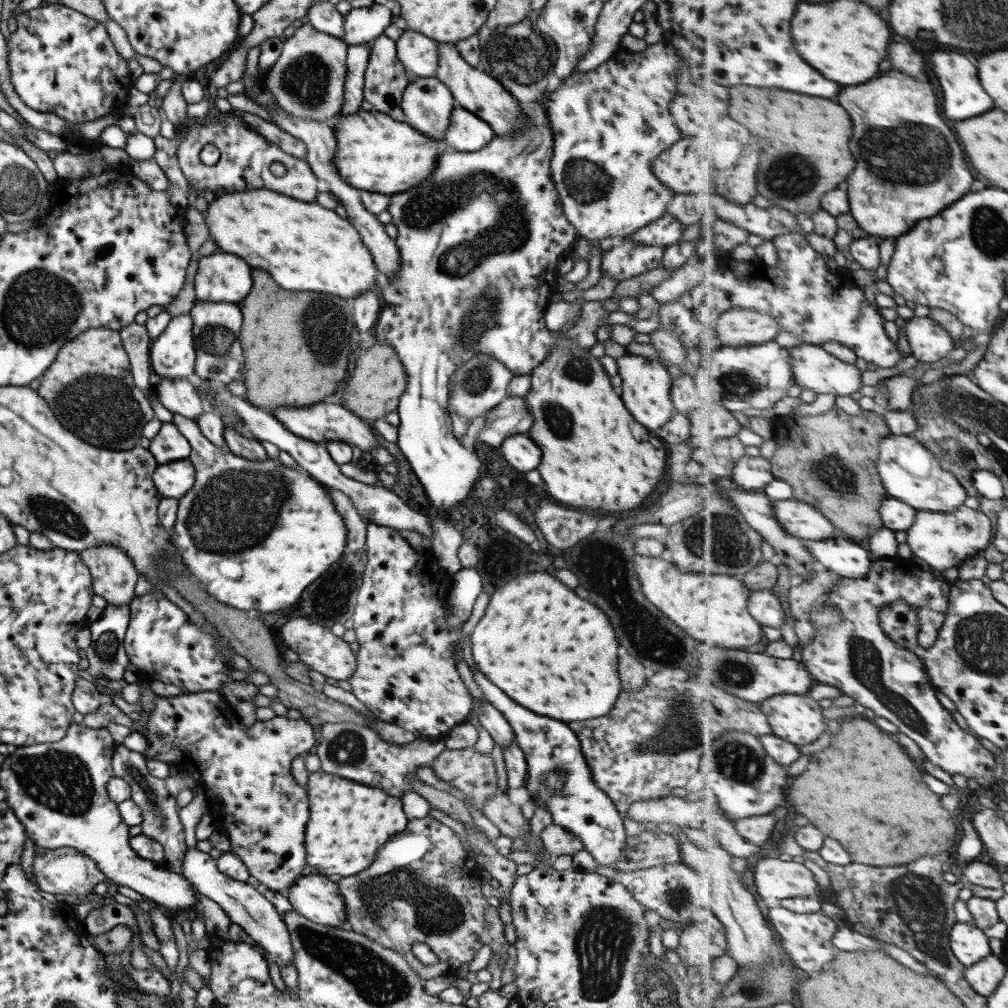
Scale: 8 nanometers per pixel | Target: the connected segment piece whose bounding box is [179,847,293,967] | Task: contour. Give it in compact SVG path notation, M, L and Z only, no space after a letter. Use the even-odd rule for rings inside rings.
M186 847L179 872L197 892L216 902L230 922L238 924L248 935L249 941L263 948L278 967L292 964L293 950L285 923L271 903L258 893L251 883L239 882L220 873L215 859L211 858L209 853L201 852L195 847Z

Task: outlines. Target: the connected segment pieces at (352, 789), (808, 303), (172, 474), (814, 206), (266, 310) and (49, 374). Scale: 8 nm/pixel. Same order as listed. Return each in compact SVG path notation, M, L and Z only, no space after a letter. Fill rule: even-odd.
M321 770L309 773L306 785L309 821L303 837L305 862L319 875L337 878L361 872L371 864L375 850L387 842L387 834L401 832L409 822L400 798L377 788Z
M788 232L788 234L780 234L772 242L777 250L779 265L769 265L767 261L760 258L740 262L740 260L731 261L726 256L721 257L713 277L706 274L702 276L701 283L683 292L677 299L660 303L659 326L677 334L682 346L695 356L704 346L708 345L707 338L716 330L716 325L724 312L734 307L749 308L771 314L781 324L783 331L791 332L805 343L822 346L827 342L839 342L851 348L858 358L883 368L893 368L903 359L897 348L897 342L893 342L885 332L885 318L881 316L877 304L869 302L863 294L863 289L852 284L851 294L849 294L850 283L846 280L846 275L832 272L825 256L812 248L805 235Z
M189 459L156 465L151 481L162 498L178 500L194 484L194 468Z
M735 86L735 88L731 88L731 108L729 108L729 112L731 112L731 118L735 118L737 122L741 122L747 128L751 128L751 132L755 136L759 136L759 138L765 138L765 136L779 138L779 142L783 142L789 148L789 152L805 156L805 160L813 162L813 166L817 168L817 182L815 182L815 186L807 194L803 194L801 202L797 198L797 204L793 203L793 198L777 196L777 192L759 174L759 192L777 207L789 210L791 213L804 213L813 216L822 209L823 194L829 192L829 190L835 190L855 170L855 158L853 158L853 154L849 150L849 138L853 136L851 116L847 114L847 110L843 106L839 106L839 104L835 104L831 100L813 98L813 96L799 96L795 92L771 92L769 88L761 90L761 88Z
M251 270L251 280L251 292L237 304L243 314L239 336L245 358L241 376L243 384L247 382L243 398L270 415L283 406L305 408L323 402L325 396L335 392L337 382L343 380L343 376L347 378L345 362L349 354L349 334L353 330L352 300L323 292L285 292L275 286L263 270ZM265 330L273 334L269 342L265 342Z
M105 327L89 328L71 342L63 344L57 358L43 372L37 394L47 402L55 420L67 428L75 438L103 450L123 451L139 443L144 423L154 418L153 410L142 390L135 387L129 368L128 357L122 348L118 331Z

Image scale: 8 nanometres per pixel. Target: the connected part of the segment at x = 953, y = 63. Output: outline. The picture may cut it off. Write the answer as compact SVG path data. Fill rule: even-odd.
M935 52L935 54L931 54L929 62L933 64L933 70L943 88L943 110L945 110L947 118L965 120L965 118L979 116L993 108L993 98L983 90L983 86L979 82L977 66L967 56L957 54L957 52Z

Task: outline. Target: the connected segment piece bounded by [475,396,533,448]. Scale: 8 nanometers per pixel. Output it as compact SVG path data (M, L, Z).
M503 397L499 404L485 413L485 423L475 440L480 440L492 448L499 448L507 436L525 433L531 427L533 418L527 410L525 398Z

